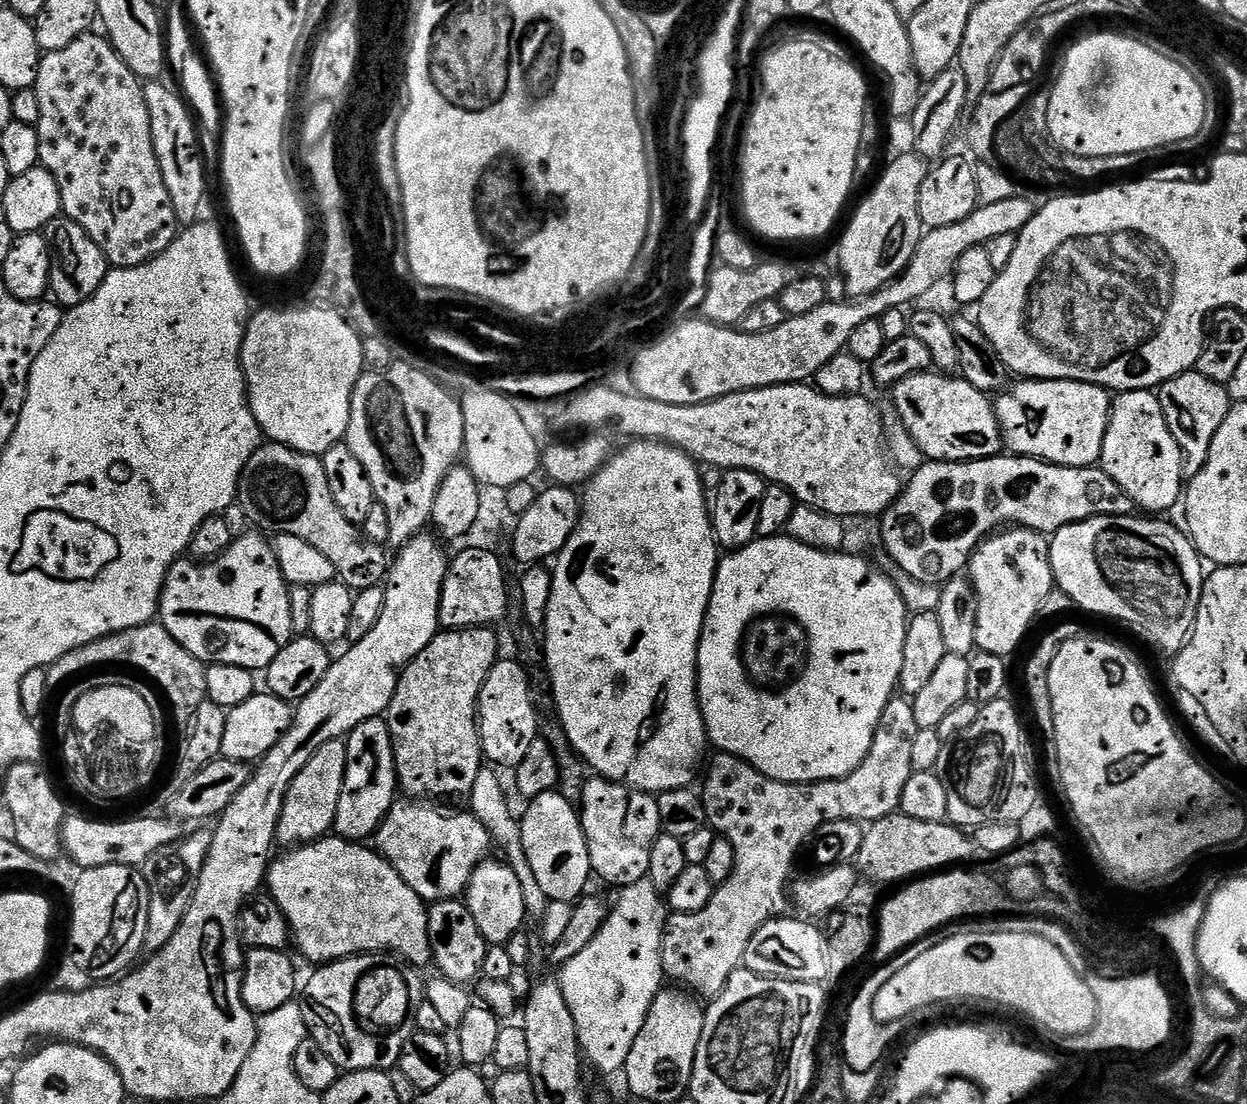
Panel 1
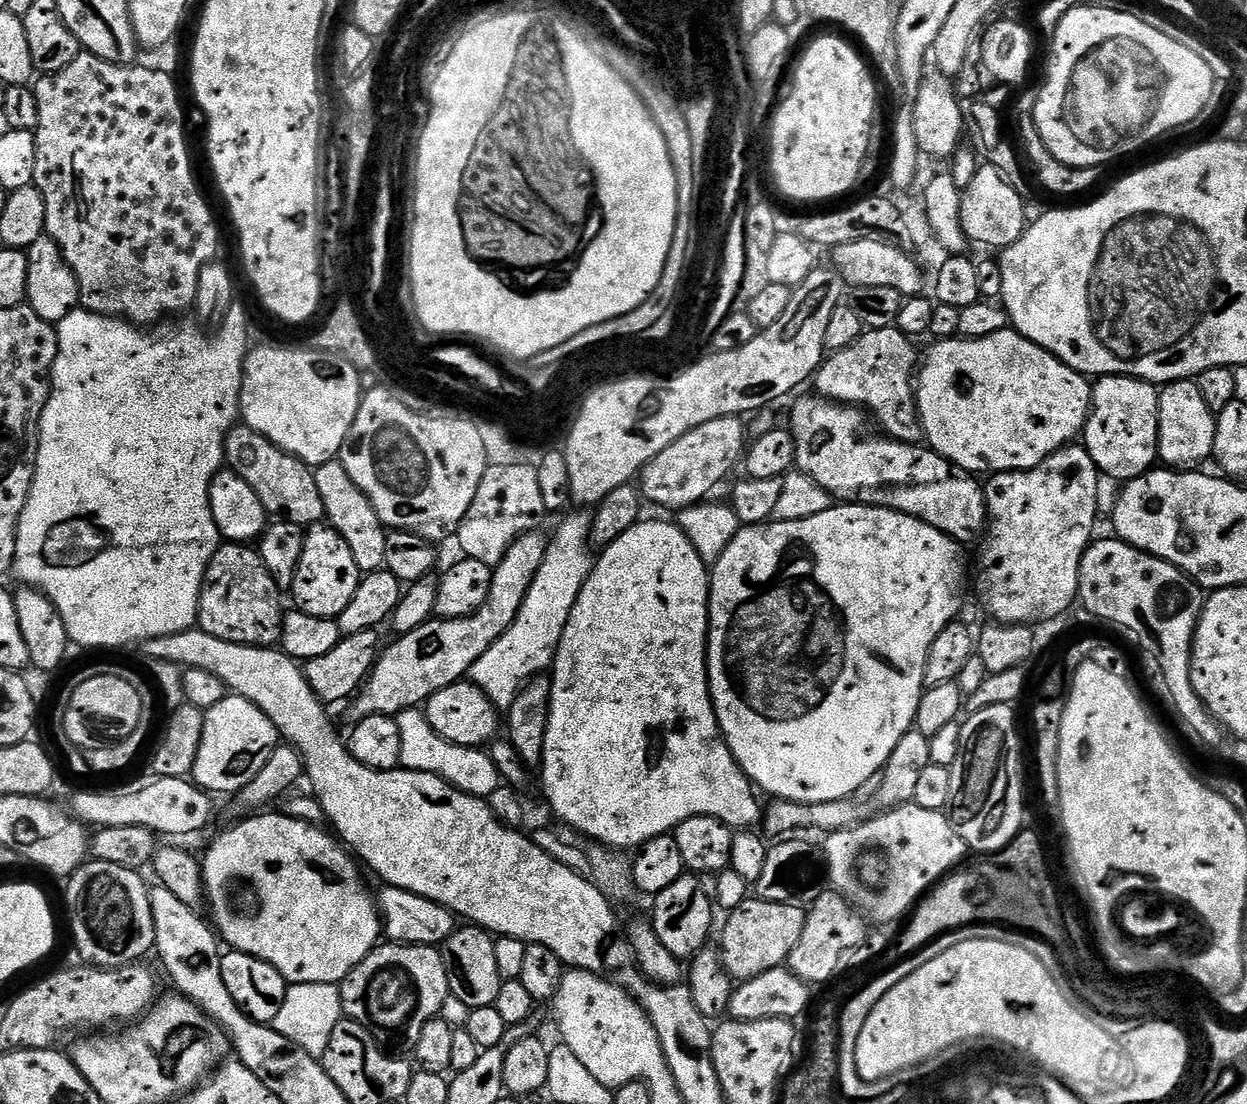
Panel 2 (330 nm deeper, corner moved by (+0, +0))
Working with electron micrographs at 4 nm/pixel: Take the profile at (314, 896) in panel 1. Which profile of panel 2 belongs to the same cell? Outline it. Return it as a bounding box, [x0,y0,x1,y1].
[202,814,382,985]

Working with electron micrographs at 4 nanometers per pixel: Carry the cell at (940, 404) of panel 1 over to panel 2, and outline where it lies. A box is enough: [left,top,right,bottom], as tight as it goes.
[814,326,924,445]

